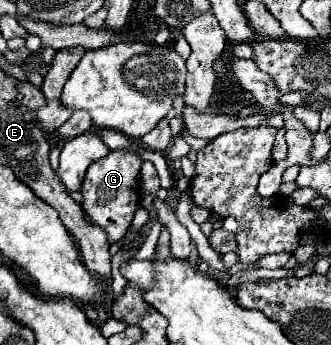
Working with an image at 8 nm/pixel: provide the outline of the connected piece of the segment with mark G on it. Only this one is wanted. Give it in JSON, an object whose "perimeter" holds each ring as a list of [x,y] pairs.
{"perimeter":[[[117,149],[117,151],[109,151],[103,159],[95,161],[89,169],[87,169],[87,177],[85,183],[81,187],[81,195],[83,195],[83,209],[85,213],[99,223],[99,227],[103,227],[109,235],[109,243],[115,243],[119,239],[125,237],[127,229],[131,227],[133,215],[139,209],[139,171],[141,171],[143,159],[129,149]]]}

